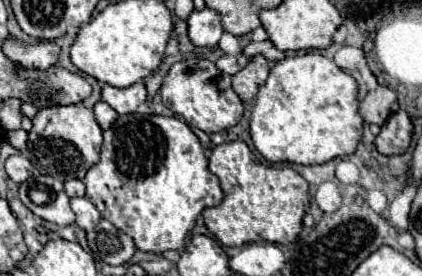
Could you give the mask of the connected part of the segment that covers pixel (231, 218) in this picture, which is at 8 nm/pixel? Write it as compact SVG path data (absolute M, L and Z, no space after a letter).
M231 141L221 143L211 151L209 157L209 169L219 177L221 189L225 193L223 201L215 207L209 207L203 211L203 219L207 229L227 247L237 247L245 243L259 243L259 241L271 241L289 245L297 239L297 235L303 229L303 215L305 207L309 205L309 183L291 167L273 167L273 165L261 165L257 157L251 153L251 149L243 141Z

